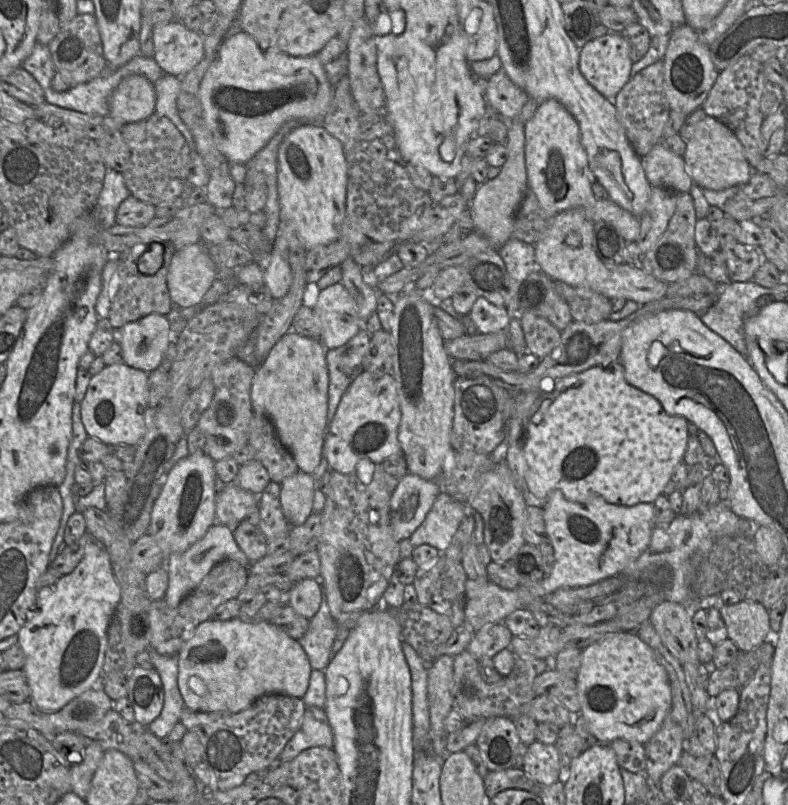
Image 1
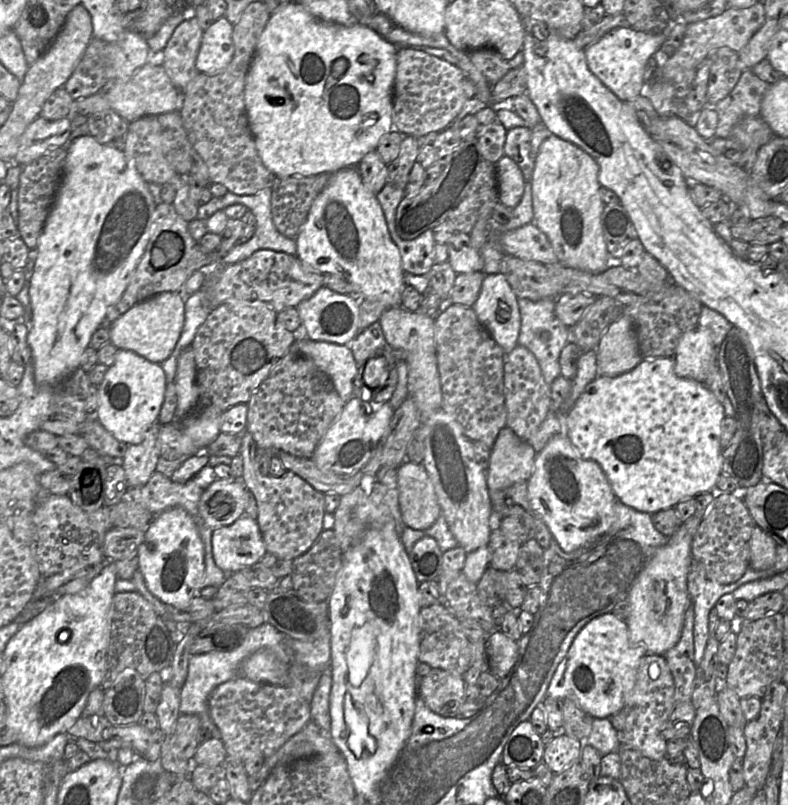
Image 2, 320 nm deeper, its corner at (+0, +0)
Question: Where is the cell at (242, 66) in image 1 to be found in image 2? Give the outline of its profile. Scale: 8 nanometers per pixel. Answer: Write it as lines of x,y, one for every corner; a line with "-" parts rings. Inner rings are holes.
294,1
271,14
265,29
258,39
244,87
244,103
250,131
254,138
258,155
267,170
277,177
335,173
343,168
357,167
368,152
375,151
381,138
393,130
393,85
396,75
397,49
398,46
390,43
370,27
360,23
347,27
321,21

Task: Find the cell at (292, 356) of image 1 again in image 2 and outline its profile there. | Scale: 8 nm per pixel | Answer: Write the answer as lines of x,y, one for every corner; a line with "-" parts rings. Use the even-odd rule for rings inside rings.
302,334
297,335
297,349
302,355
310,359
315,366
331,380
335,390
344,402
353,397
353,381
357,374
358,365
354,360
349,345
337,345
326,341
314,341

